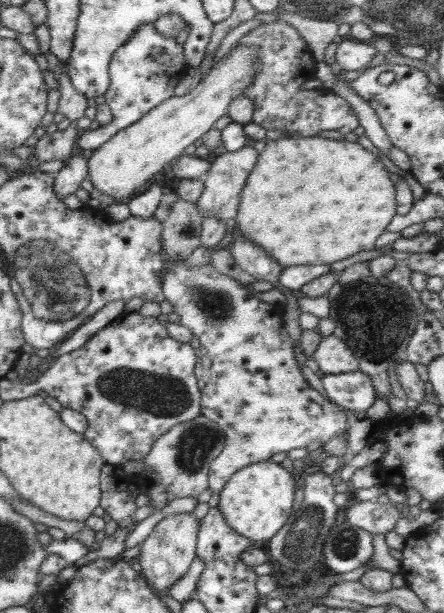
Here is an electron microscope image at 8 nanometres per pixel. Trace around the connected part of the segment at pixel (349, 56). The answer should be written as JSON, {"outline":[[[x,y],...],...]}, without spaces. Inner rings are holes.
{"outline":[[[347,36],[336,49],[336,65],[345,71],[363,70],[373,64],[377,53],[374,46]]]}

